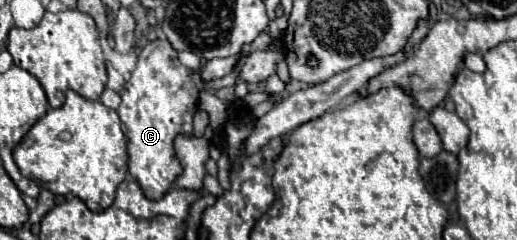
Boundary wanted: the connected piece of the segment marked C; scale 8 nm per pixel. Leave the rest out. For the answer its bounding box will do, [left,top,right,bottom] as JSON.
[117,38,199,200]

